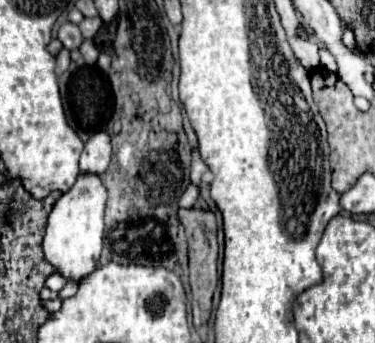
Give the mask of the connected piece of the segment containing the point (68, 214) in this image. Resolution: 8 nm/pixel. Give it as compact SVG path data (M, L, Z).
M78 175L74 187L62 193L52 207L44 235L44 255L66 279L82 279L96 269L104 243L106 199L108 193L100 175Z

